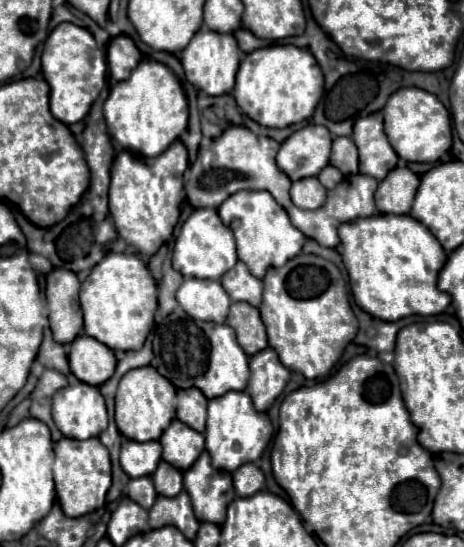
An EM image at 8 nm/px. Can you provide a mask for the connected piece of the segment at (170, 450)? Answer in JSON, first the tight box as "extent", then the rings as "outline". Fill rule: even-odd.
{"extent":[159,418,205,472],"outline":[[[177,418],[163,432],[159,442],[163,446],[163,460],[175,464],[175,468],[181,472],[191,468],[191,464],[205,450],[205,436],[193,428],[187,428],[187,424],[179,422]]]}

